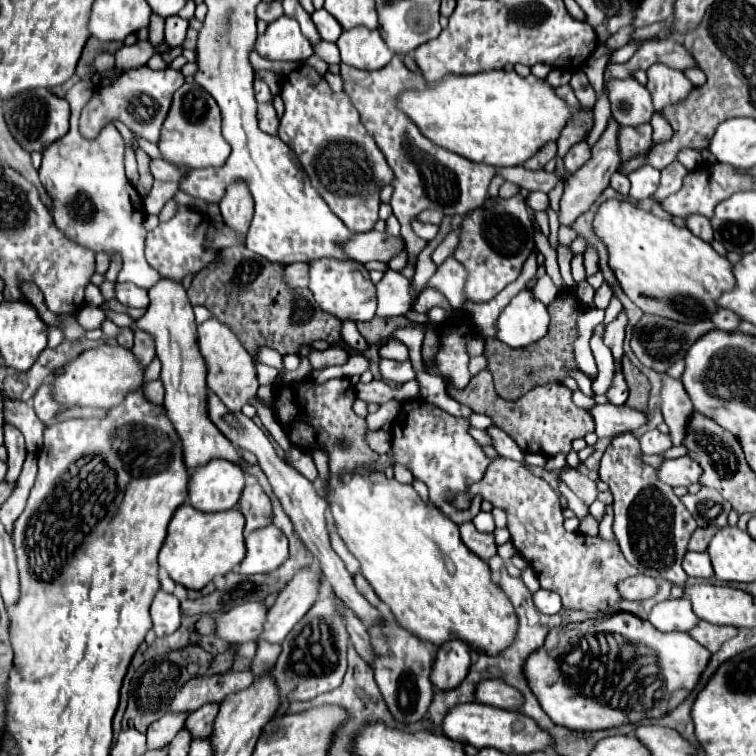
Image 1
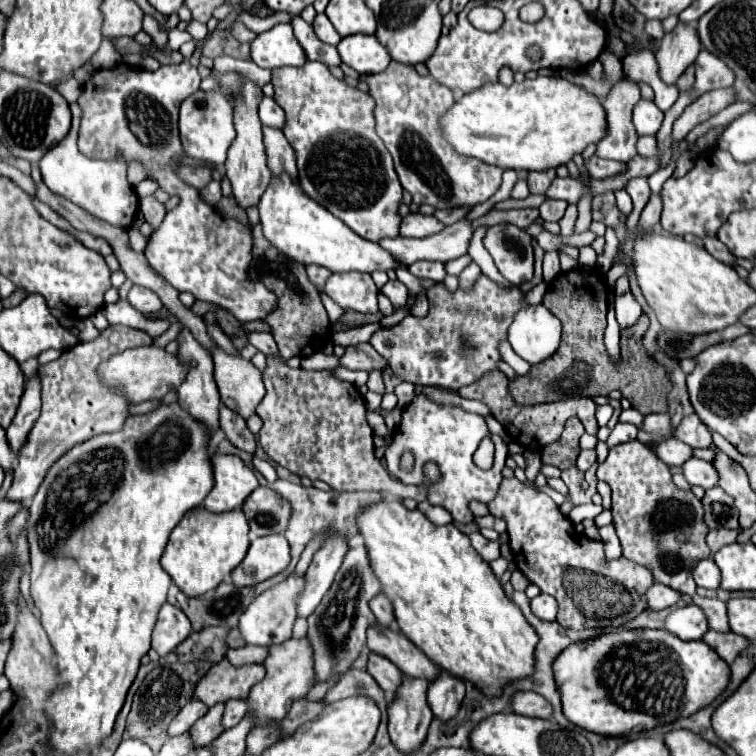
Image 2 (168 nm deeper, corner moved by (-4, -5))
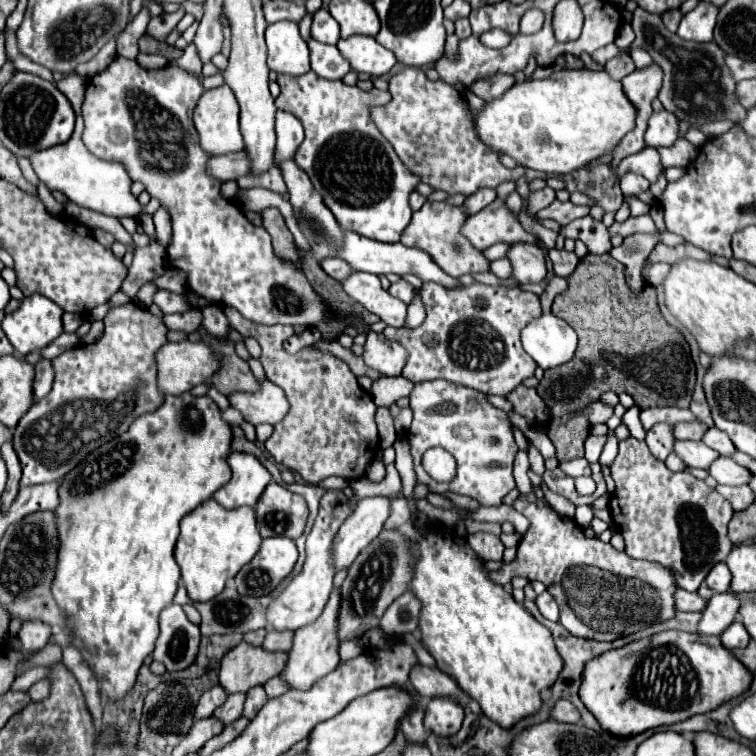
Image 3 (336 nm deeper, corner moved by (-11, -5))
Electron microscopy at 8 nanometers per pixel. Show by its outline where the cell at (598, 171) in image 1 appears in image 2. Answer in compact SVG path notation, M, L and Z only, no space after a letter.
M621 84L621 88L613 88L603 100L605 116L607 116L607 136L597 144L597 156L609 158L617 162L631 160L637 150L637 132L631 122L633 104L641 98L637 84Z

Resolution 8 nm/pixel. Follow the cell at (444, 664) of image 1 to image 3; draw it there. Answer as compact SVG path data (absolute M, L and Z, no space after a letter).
M430 698L424 710L424 724L436 736L452 736L460 730L464 710L452 698Z

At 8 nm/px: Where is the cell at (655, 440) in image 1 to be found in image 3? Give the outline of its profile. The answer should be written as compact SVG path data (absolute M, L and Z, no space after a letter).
M676 442L674 452L690 468L710 468L710 464L720 456L716 450L708 448L704 442Z

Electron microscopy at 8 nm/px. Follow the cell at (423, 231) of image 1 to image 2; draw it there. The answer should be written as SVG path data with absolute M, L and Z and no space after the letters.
M407 214L401 222L401 234L409 238L425 238L431 234L441 232L445 226L435 216L423 216L423 214Z

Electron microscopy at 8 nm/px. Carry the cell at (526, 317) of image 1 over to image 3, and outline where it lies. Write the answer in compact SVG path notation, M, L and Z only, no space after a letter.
M542 314L522 330L522 346L542 368L556 368L572 360L576 332L554 314Z

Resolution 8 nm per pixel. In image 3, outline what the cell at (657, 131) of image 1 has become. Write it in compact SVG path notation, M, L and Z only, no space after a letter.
M632 48L632 60L634 60L634 64L638 66L638 68L644 68L644 66L650 66L654 60L648 56L648 52L646 50L640 50L640 48Z

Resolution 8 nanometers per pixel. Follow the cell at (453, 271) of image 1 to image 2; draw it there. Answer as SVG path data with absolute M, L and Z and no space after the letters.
M471 262L471 264L459 274L459 288L461 288L463 292L469 292L469 290L475 286L475 282L477 282L479 276L481 276L481 268L479 268L475 262Z

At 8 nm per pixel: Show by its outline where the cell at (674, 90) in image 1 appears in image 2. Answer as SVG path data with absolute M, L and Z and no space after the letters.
M679 22L675 30L665 34L665 38L657 44L655 58L659 64L659 78L669 86L675 86L681 74L693 64L699 50L701 44L695 28Z

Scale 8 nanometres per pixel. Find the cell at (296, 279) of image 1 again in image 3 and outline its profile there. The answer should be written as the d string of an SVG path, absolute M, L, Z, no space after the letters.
M324 258L322 262L322 268L334 278L334 280L338 280L338 282L342 282L342 280L346 280L354 270L350 268L350 264L346 264L342 258Z

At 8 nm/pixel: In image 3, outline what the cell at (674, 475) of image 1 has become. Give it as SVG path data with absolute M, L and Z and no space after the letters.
M720 456L712 464L712 468L708 468L708 472L718 480L718 484L728 484L728 486L742 486L742 484L748 484L752 478L752 472L748 468L736 464L728 456Z

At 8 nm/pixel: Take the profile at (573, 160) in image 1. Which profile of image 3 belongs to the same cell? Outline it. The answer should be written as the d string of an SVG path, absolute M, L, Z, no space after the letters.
M642 148L640 152L632 154L632 156L626 156L620 166L614 170L616 176L622 176L624 172L636 172L636 174L642 174L650 184L654 184L658 180L658 176L662 174L664 166L660 162L660 154L656 148Z

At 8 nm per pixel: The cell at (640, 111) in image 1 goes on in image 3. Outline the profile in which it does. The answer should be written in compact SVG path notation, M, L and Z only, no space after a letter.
M654 112L648 120L648 130L644 136L646 146L652 148L662 148L662 146L672 146L680 136L678 130L678 120L670 112Z

